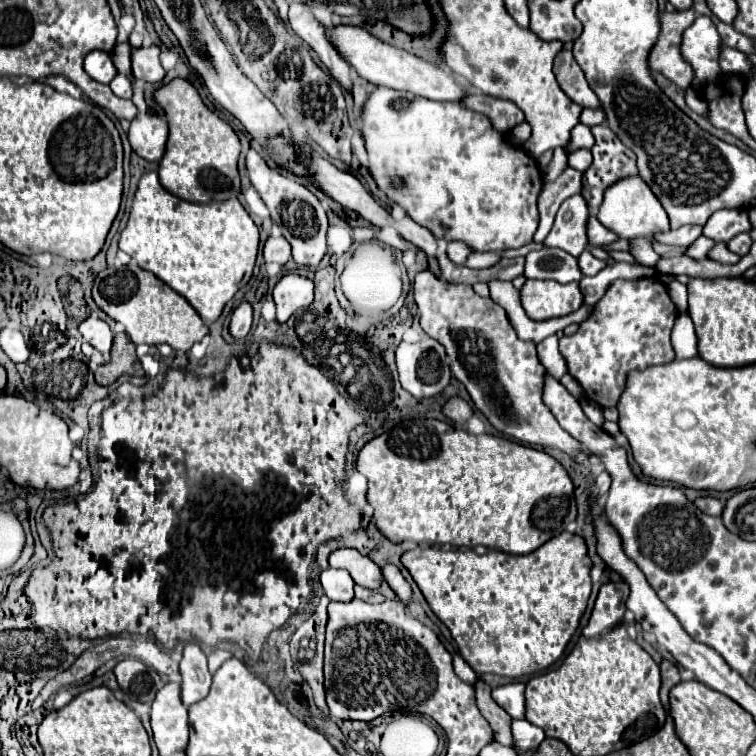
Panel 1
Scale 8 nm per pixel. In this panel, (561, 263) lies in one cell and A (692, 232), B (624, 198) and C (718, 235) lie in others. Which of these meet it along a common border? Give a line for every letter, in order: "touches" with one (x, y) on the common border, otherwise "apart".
A: apart
B: apart
C: apart

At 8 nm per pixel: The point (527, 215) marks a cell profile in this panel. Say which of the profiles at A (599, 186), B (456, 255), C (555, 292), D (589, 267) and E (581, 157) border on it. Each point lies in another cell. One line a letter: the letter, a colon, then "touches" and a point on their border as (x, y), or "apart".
A: apart
B: touches (463, 242)
C: apart
D: apart
E: apart

